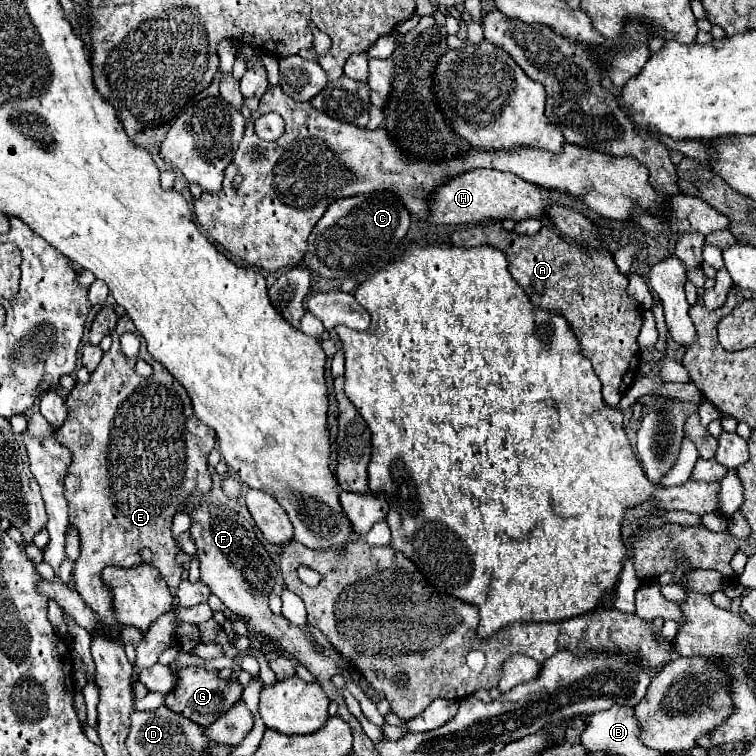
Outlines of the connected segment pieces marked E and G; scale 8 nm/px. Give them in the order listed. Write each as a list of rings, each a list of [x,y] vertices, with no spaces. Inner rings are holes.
[[[123,315],[111,333],[113,345],[103,355],[97,369],[91,373],[91,379],[87,383],[77,383],[69,393],[67,397],[67,407],[71,409],[69,417],[63,423],[63,427],[55,433],[57,441],[73,451],[73,463],[65,479],[69,523],[77,527],[81,535],[81,555],[75,561],[73,581],[83,601],[93,611],[97,611],[99,619],[103,619],[103,623],[107,625],[115,625],[115,617],[111,611],[111,591],[107,591],[107,585],[101,579],[101,571],[107,565],[121,568],[134,567],[134,564],[139,564],[141,561],[139,557],[141,547],[147,547],[155,553],[153,565],[159,569],[163,579],[167,579],[167,585],[175,595],[181,583],[183,567],[175,563],[175,555],[179,553],[179,549],[169,531],[171,519],[175,513],[181,511],[181,507],[191,495],[203,497],[209,493],[211,475],[207,471],[207,455],[215,445],[213,443],[215,431],[211,431],[211,427],[207,427],[195,417],[187,391],[171,373],[167,373],[167,369],[161,363],[157,363],[149,355],[143,339],[141,339],[139,357],[135,357],[135,361],[121,353],[119,337],[127,331],[135,333],[141,339],[129,315]],[[137,359],[143,359],[153,367],[153,375],[149,379],[143,379],[135,373]],[[167,441],[205,441],[207,447],[169,447],[165,445]]]
[[[185,667],[179,671],[179,685],[173,693],[165,697],[165,705],[175,711],[185,715],[187,719],[199,723],[201,727],[209,727],[223,711],[229,711],[243,695],[243,685],[239,681],[229,681],[221,679],[217,671],[207,671],[205,667]]]

